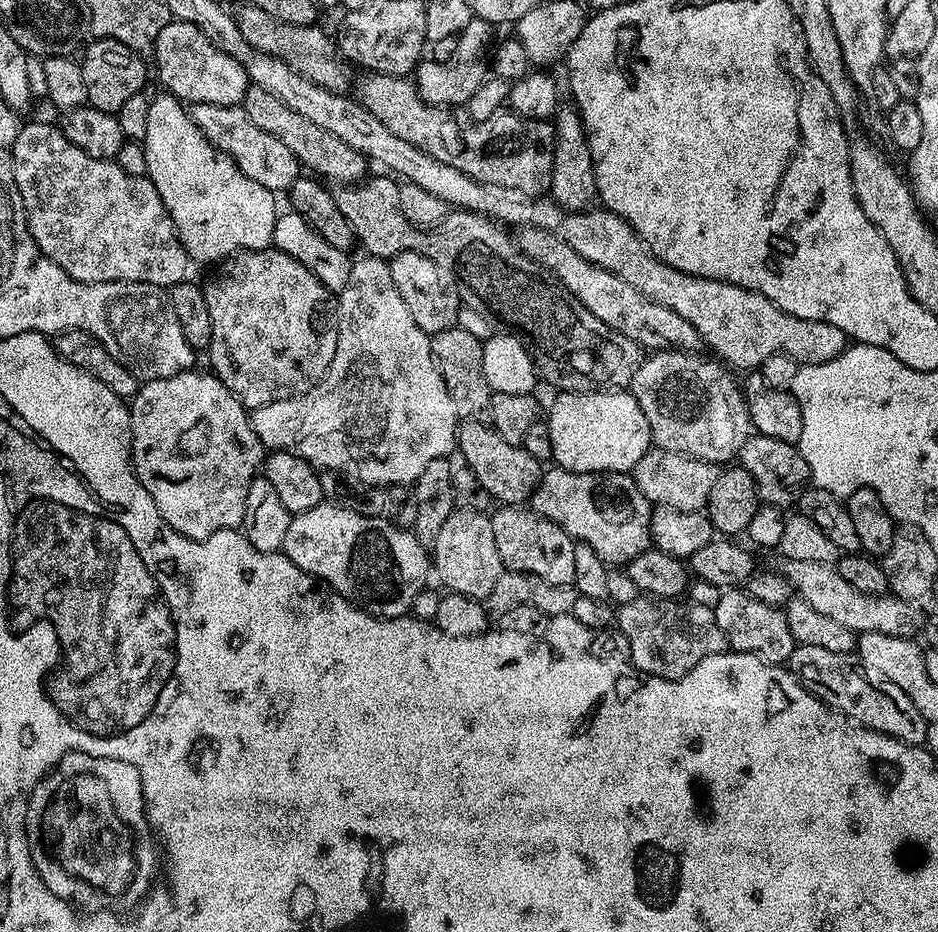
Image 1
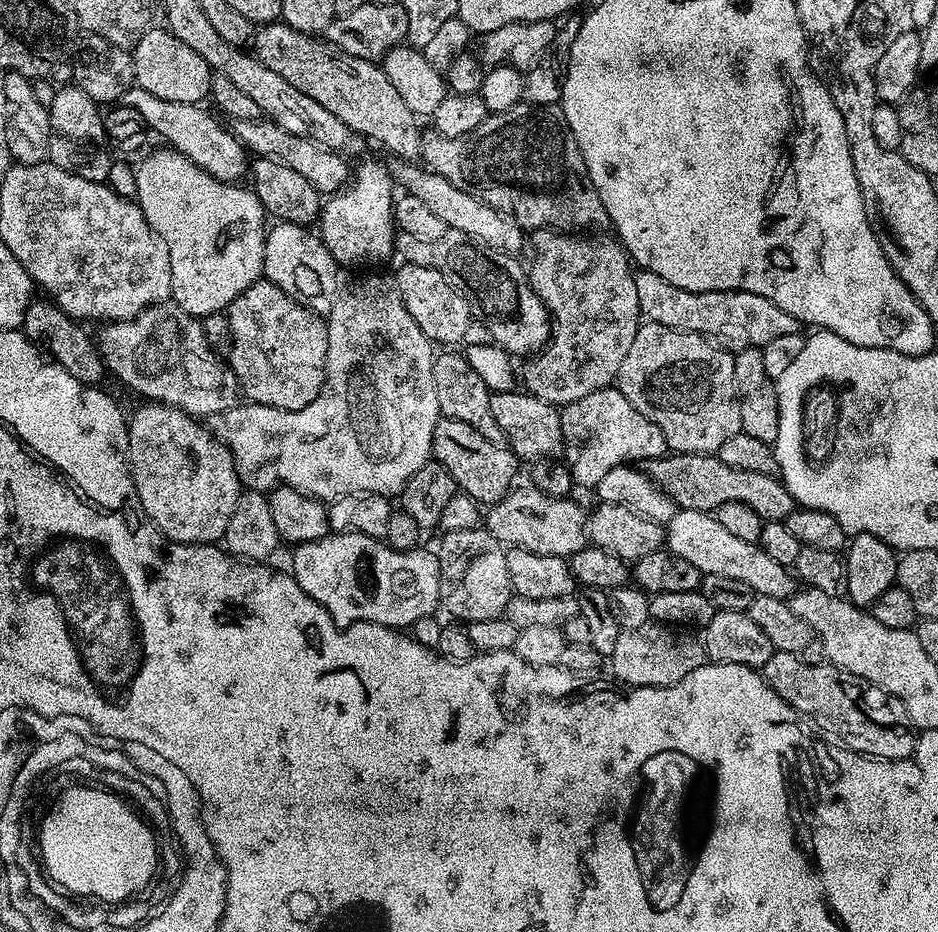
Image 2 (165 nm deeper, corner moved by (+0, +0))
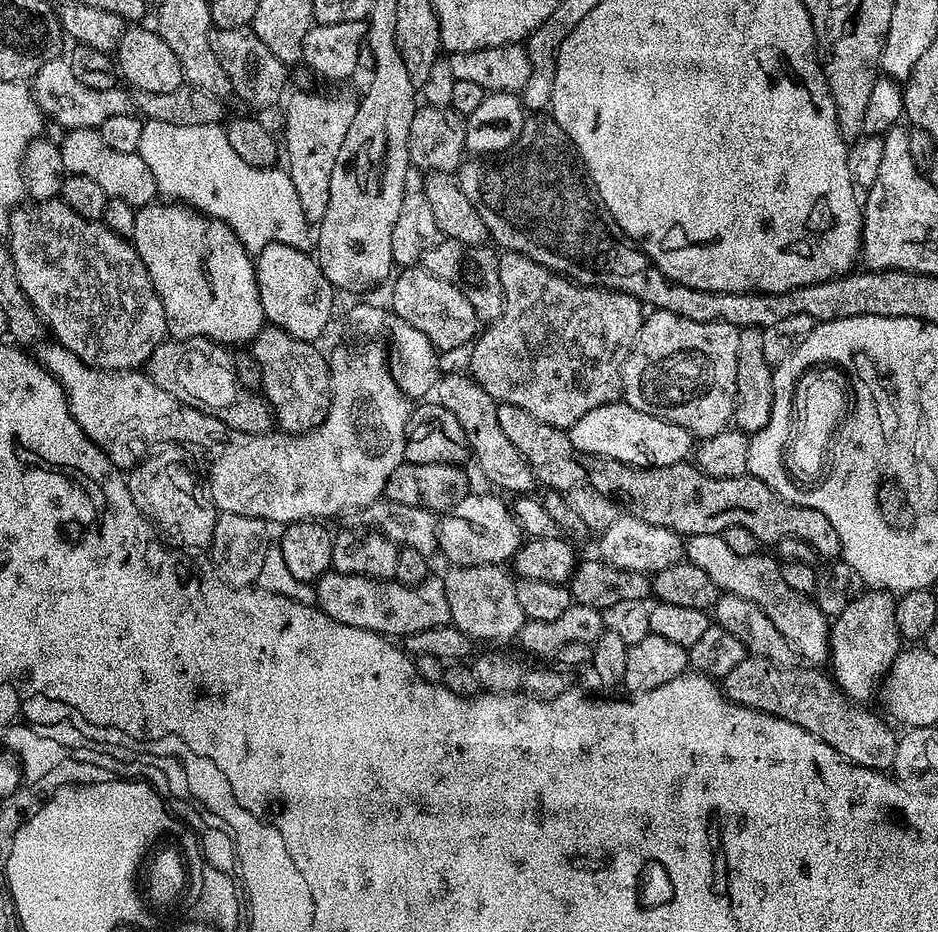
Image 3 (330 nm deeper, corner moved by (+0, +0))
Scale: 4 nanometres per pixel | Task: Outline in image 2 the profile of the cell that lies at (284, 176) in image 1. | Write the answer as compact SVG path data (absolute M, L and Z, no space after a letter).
M139 87L135 89L135 96L136 112L142 114L144 121L159 139L161 136L168 143L165 145L181 152L188 160L193 160L203 172L210 173L215 180L240 182L243 181L240 180L243 176L245 179L250 168L249 153L233 133L231 136L210 113L203 112L203 107L180 102L166 102L160 98L154 98L154 94Z

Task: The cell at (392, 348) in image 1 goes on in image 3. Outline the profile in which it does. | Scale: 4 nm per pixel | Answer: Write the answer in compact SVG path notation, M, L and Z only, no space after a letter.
M55 342L41 343L35 349L34 356L62 386L74 422L78 422L86 438L97 444L116 468L135 468L145 459L144 444L193 444L201 448L208 459L206 492L220 512L246 514L250 518L279 526L287 526L295 520L340 516L343 512L356 514L384 496L384 487L390 474L394 474L394 470L405 463L404 448L408 442L409 417L414 408L409 397L394 382L385 349L383 352L380 348L368 348L365 352L356 353L348 348L340 348L336 353L331 353L332 405L319 427L312 432L299 434L269 430L262 436L251 436L242 430L234 430L218 418L178 402L143 371L103 372L91 368L78 358L78 354L70 354L66 346Z

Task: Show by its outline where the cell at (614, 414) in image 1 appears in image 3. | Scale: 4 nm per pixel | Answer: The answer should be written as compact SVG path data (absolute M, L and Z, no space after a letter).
M623 402L603 404L589 410L567 428L570 442L578 450L591 456L600 456L603 460L617 460L623 464L632 464L635 468L661 468L671 464L683 464L689 459L694 448L694 438L682 426L666 422L662 418L654 418L654 414L642 414L642 410L634 410L634 406Z

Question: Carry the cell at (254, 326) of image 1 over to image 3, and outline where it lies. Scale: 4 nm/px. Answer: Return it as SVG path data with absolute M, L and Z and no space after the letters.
M266 326L260 333L257 334L252 341L250 341L250 350L254 354L254 358L258 358L258 366L262 370L262 382L260 383L259 391L264 392L263 399L266 401L268 399L268 404L272 407L272 412L276 415L276 420L281 429L286 432L291 432L293 434L299 434L301 432L312 432L315 428L319 427L320 423L328 416L328 411L332 405L332 369L330 367L330 360L327 355L323 356L322 353L316 349L317 345L315 343L309 342L307 340L296 340L290 334L286 334L286 330L275 326Z

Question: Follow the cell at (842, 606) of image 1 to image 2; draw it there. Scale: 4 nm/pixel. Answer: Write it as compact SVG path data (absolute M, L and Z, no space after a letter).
M689 508L676 511L674 518L666 525L666 548L667 551L678 554L678 558L686 558L686 562L698 566L704 576L723 574L725 578L739 578L740 581L747 582L757 596L788 600L798 588L793 573L786 565L774 562L774 558L770 558L770 554L766 554L766 550L762 550L759 543L742 541L730 534L719 524L715 515L707 512Z

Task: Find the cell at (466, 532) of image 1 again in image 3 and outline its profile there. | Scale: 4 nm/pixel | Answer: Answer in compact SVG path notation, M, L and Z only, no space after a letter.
M501 565L452 566L447 570L449 572L443 573L442 579L446 586L446 602L450 602L451 627L462 630L476 642L519 637L526 617L518 603L516 580Z

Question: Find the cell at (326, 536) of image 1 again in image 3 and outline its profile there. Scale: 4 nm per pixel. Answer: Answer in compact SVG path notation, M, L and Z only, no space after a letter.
M330 570L314 584L316 604L334 622L358 626L362 630L379 632L389 638L403 638L418 630L443 628L450 621L450 602L446 602L446 586L436 574L413 588L396 583L395 579L371 580Z

